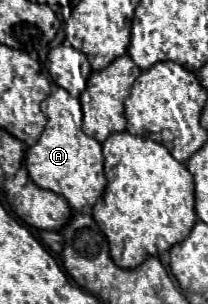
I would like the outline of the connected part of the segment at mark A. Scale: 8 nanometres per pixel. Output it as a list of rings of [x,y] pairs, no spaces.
[[[59,87],[41,103],[41,111],[47,117],[47,125],[39,141],[27,149],[29,177],[37,187],[63,195],[73,211],[93,207],[105,191],[107,179],[103,173],[101,143],[93,137],[87,137],[79,127],[79,117],[83,117],[79,99],[71,97]]]

